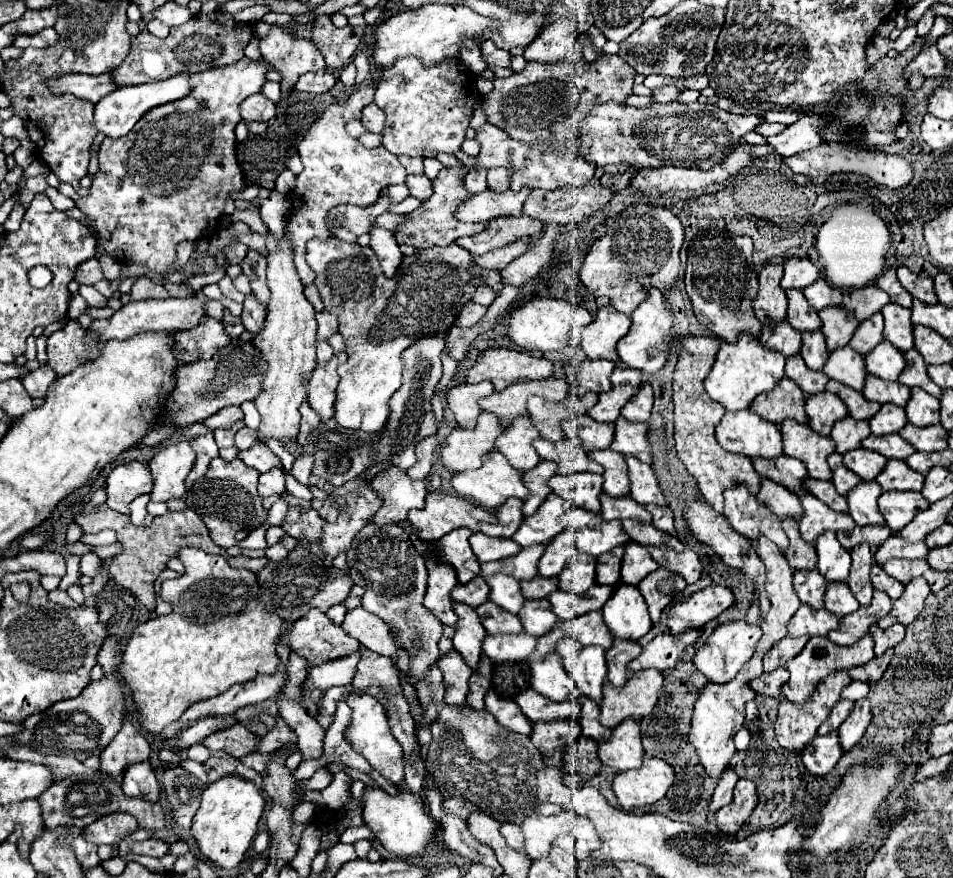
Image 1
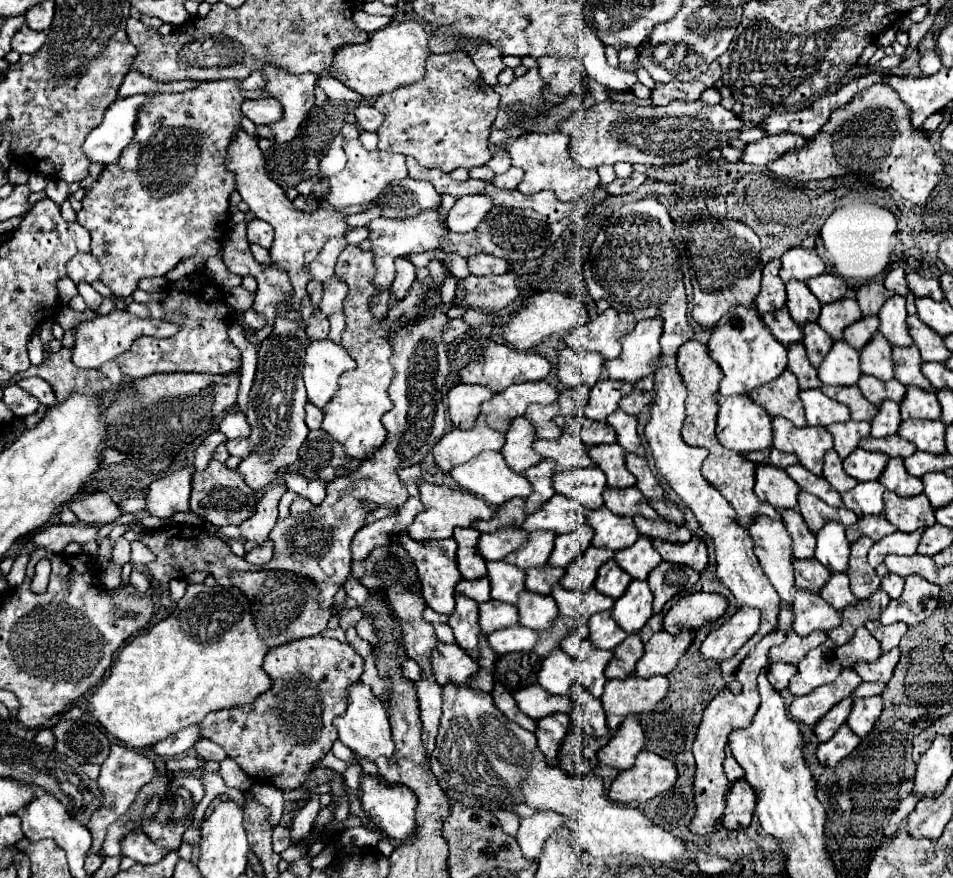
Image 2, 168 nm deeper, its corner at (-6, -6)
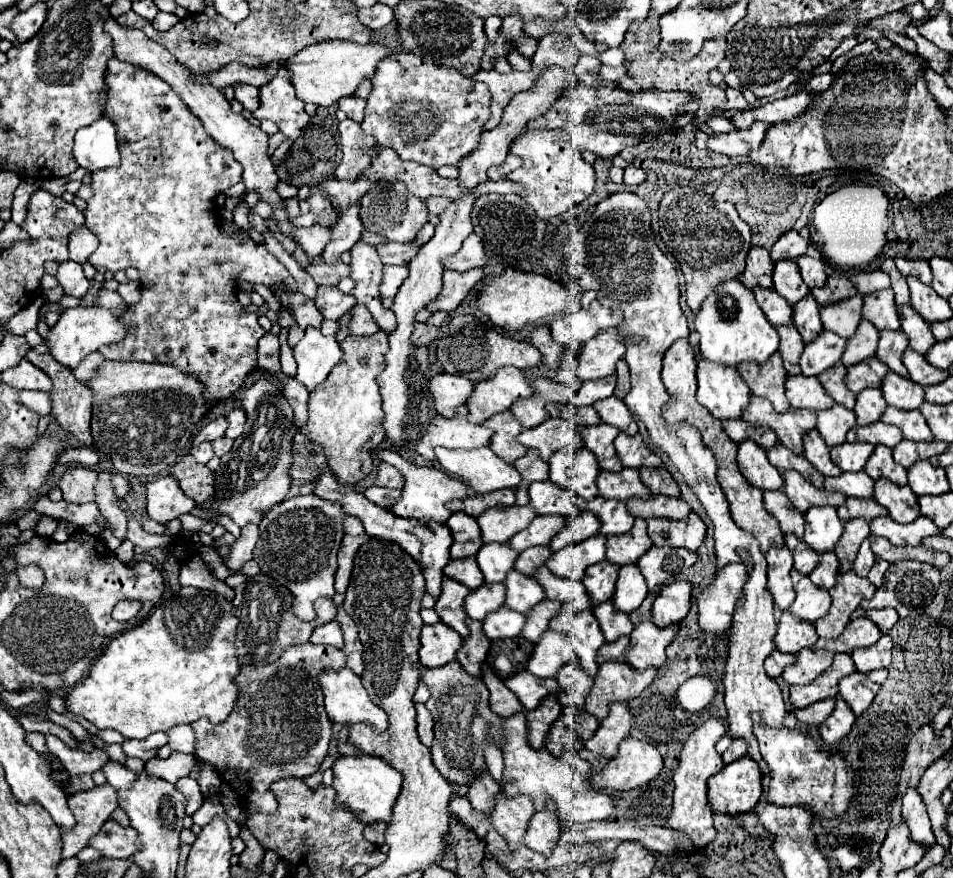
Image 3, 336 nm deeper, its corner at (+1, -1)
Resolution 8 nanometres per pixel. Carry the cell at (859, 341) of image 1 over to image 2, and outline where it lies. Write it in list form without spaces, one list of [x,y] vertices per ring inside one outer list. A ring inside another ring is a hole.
[[[878,316],[862,318],[856,324],[852,324],[852,328],[848,328],[848,332],[844,332],[844,340],[854,350],[860,350],[860,348],[864,348],[864,344],[868,344],[874,338],[874,334],[878,332],[878,326],[880,326]]]

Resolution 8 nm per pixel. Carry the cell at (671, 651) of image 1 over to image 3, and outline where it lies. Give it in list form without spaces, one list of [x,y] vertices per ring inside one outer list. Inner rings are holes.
[[[651,621],[639,623],[631,631],[631,643],[625,653],[625,661],[633,665],[635,669],[647,669],[647,667],[661,667],[665,663],[665,649],[675,639],[679,627],[667,625],[667,627],[655,627]]]

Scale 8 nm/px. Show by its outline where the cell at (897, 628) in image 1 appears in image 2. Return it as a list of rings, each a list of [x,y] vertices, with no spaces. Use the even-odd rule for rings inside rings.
[[[878,620],[876,622],[868,622],[866,628],[872,632],[872,636],[880,642],[882,652],[888,652],[892,648],[896,648],[902,640],[902,636],[906,634],[908,626],[906,624],[892,624],[892,626],[884,626]]]

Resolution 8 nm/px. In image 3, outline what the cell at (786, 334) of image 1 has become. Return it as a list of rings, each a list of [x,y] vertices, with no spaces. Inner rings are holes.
[[[757,287],[757,289],[753,289],[753,293],[771,325],[785,325],[791,321],[793,309],[785,299],[781,299],[781,295],[775,289]]]

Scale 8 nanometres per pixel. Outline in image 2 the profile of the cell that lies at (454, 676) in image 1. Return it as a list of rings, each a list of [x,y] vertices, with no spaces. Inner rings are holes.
[[[438,644],[432,654],[432,668],[440,686],[468,686],[470,676],[478,672],[478,664],[458,644]]]

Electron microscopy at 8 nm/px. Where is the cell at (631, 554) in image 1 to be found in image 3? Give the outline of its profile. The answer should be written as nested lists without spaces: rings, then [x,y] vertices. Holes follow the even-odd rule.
[[[637,517],[635,525],[621,535],[609,535],[607,537],[607,561],[615,565],[629,565],[639,559],[649,547],[651,539],[647,535],[647,521]]]

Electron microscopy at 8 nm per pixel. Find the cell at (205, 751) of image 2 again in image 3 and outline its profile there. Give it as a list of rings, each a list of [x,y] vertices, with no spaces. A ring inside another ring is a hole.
[[[177,725],[177,727],[169,729],[167,737],[169,737],[167,745],[173,751],[181,751],[181,753],[193,753],[195,751],[195,735],[193,735],[189,725]]]

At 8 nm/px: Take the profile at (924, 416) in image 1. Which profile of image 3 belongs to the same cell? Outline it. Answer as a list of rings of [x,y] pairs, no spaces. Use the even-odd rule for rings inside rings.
[[[889,371],[889,375],[883,377],[881,391],[887,405],[893,405],[897,409],[919,409],[919,405],[925,401],[921,385],[893,371]]]

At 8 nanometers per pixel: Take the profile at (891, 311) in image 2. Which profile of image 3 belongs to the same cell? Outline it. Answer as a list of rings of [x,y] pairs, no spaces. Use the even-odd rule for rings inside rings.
[[[893,289],[875,291],[863,297],[863,317],[869,319],[879,331],[883,329],[899,329],[899,315],[895,309]]]

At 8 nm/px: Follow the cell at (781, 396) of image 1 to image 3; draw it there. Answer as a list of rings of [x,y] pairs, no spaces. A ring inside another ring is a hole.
[[[777,351],[765,363],[739,363],[737,371],[753,395],[771,401],[779,413],[789,409],[789,401],[785,397],[787,371]]]

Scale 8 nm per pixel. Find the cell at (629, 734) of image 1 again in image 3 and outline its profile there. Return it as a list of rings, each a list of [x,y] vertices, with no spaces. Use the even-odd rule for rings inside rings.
[[[611,703],[609,715],[601,721],[597,733],[585,741],[585,747],[597,755],[611,759],[617,755],[619,743],[629,735],[631,729],[631,713],[625,703]]]

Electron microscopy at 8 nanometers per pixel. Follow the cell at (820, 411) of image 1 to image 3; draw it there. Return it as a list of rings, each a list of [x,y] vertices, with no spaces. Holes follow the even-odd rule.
[[[789,375],[787,381],[785,381],[785,393],[787,393],[789,403],[791,403],[795,409],[813,409],[813,407],[819,407],[819,409],[815,409],[815,411],[821,411],[821,409],[829,409],[829,407],[835,405],[835,401],[827,395],[827,391],[821,387],[821,383],[819,383],[817,377]]]

